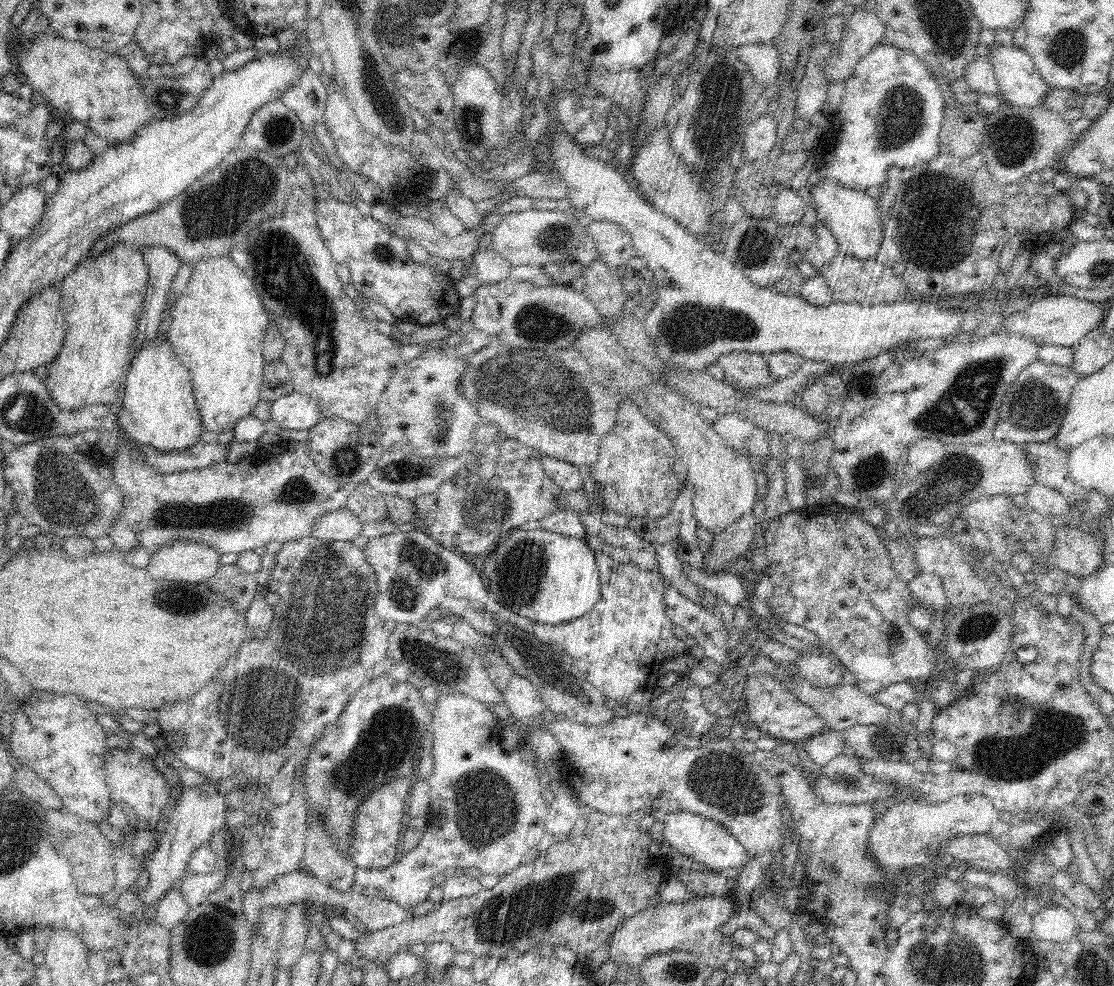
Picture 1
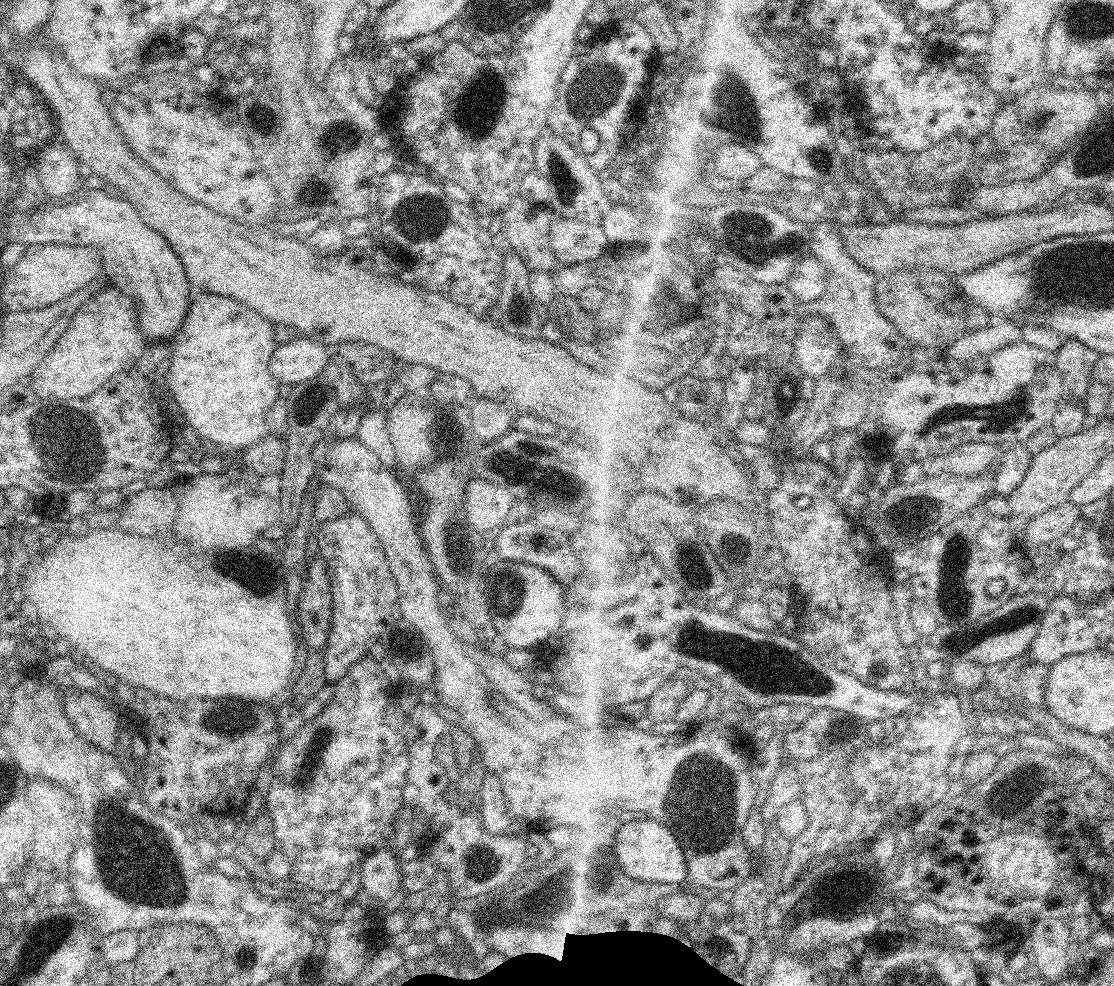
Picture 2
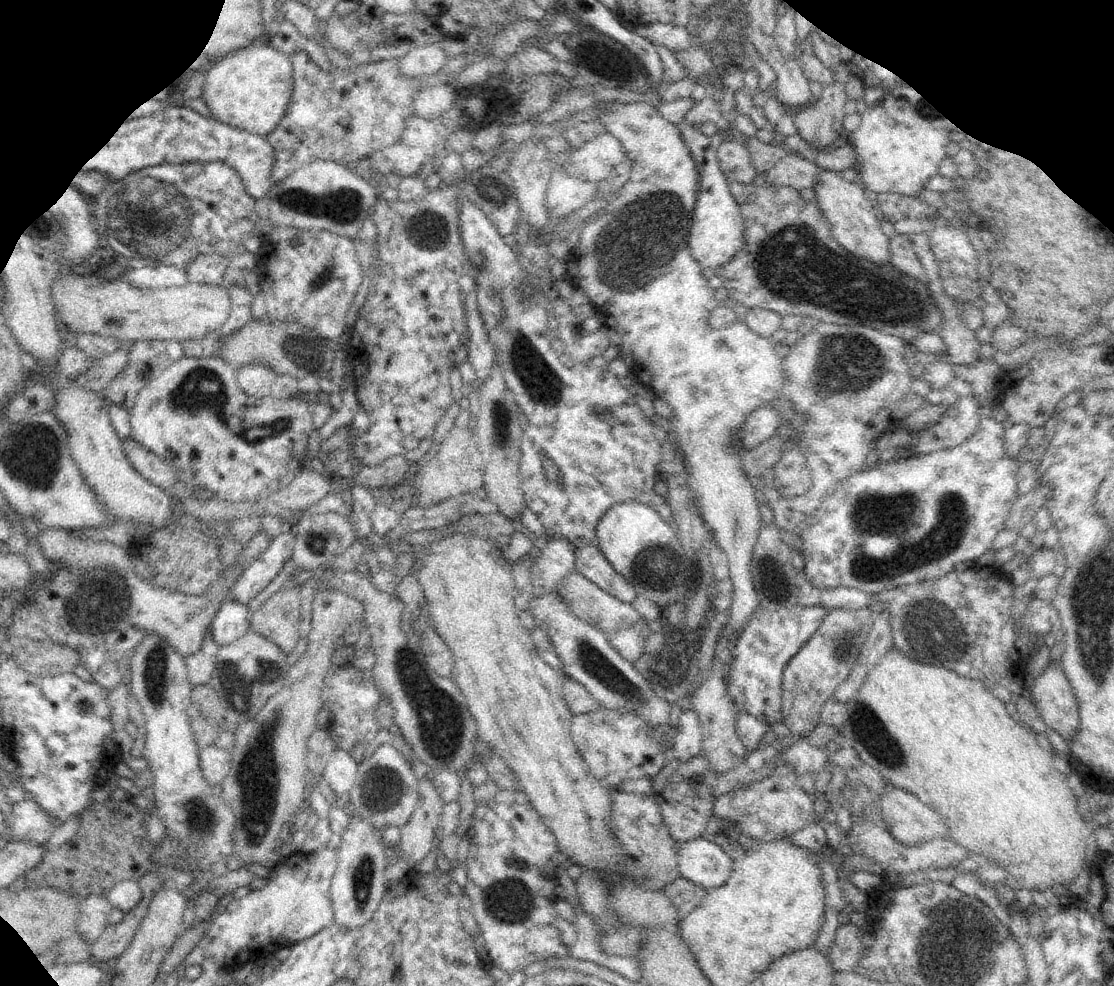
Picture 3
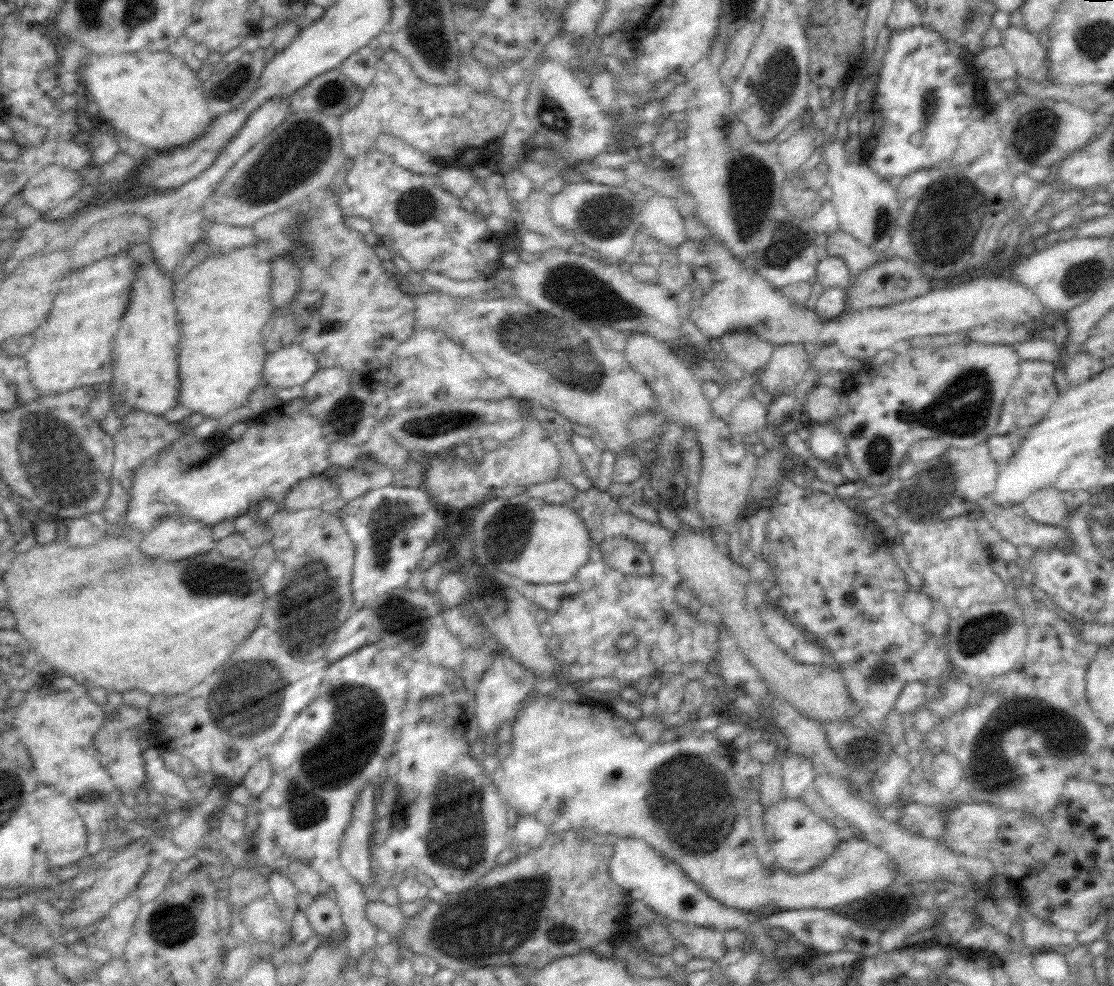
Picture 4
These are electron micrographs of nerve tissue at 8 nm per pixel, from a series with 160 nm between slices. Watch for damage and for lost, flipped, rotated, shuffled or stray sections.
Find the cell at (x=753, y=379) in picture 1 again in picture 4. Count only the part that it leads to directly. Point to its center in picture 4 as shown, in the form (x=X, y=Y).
(x=743, y=346)

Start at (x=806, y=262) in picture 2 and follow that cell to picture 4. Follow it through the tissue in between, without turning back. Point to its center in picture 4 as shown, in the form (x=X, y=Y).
(x=831, y=272)

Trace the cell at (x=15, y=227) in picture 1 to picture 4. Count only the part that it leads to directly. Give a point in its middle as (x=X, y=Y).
(x=52, y=186)

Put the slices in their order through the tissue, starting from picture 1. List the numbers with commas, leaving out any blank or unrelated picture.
1, 4, 3, 2

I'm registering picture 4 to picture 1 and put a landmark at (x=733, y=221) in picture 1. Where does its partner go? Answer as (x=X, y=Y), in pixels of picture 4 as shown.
(x=772, y=224)

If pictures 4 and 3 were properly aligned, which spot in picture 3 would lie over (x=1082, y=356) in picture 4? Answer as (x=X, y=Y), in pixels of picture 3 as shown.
(x=76, y=366)

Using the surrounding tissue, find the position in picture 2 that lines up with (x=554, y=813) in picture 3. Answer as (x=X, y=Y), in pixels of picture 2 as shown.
(x=440, y=311)

